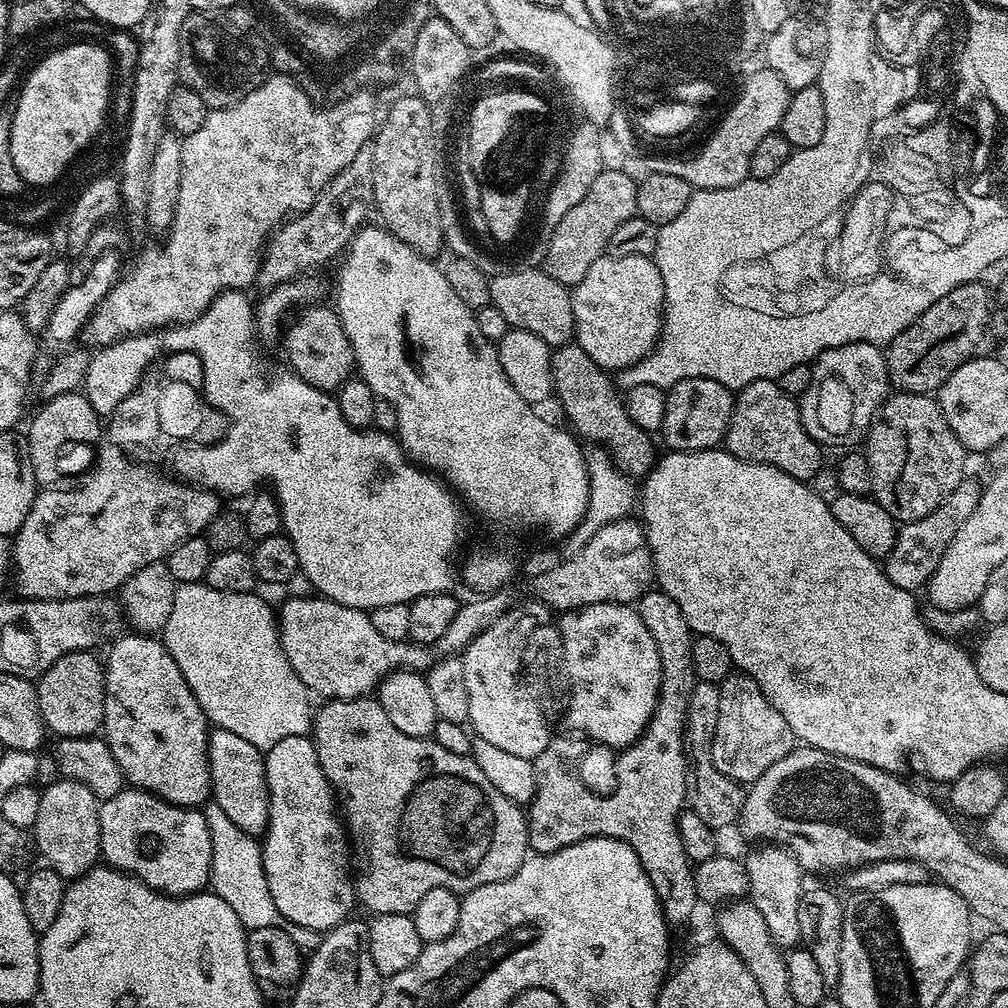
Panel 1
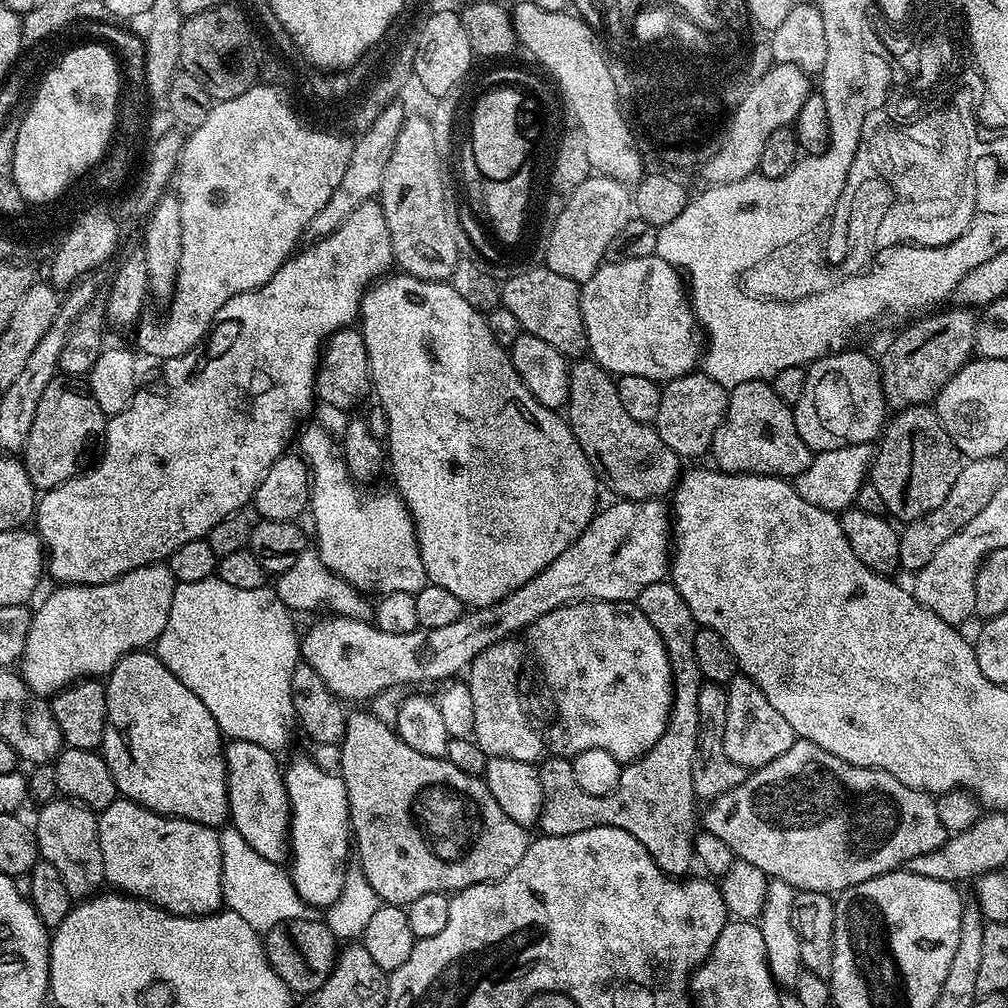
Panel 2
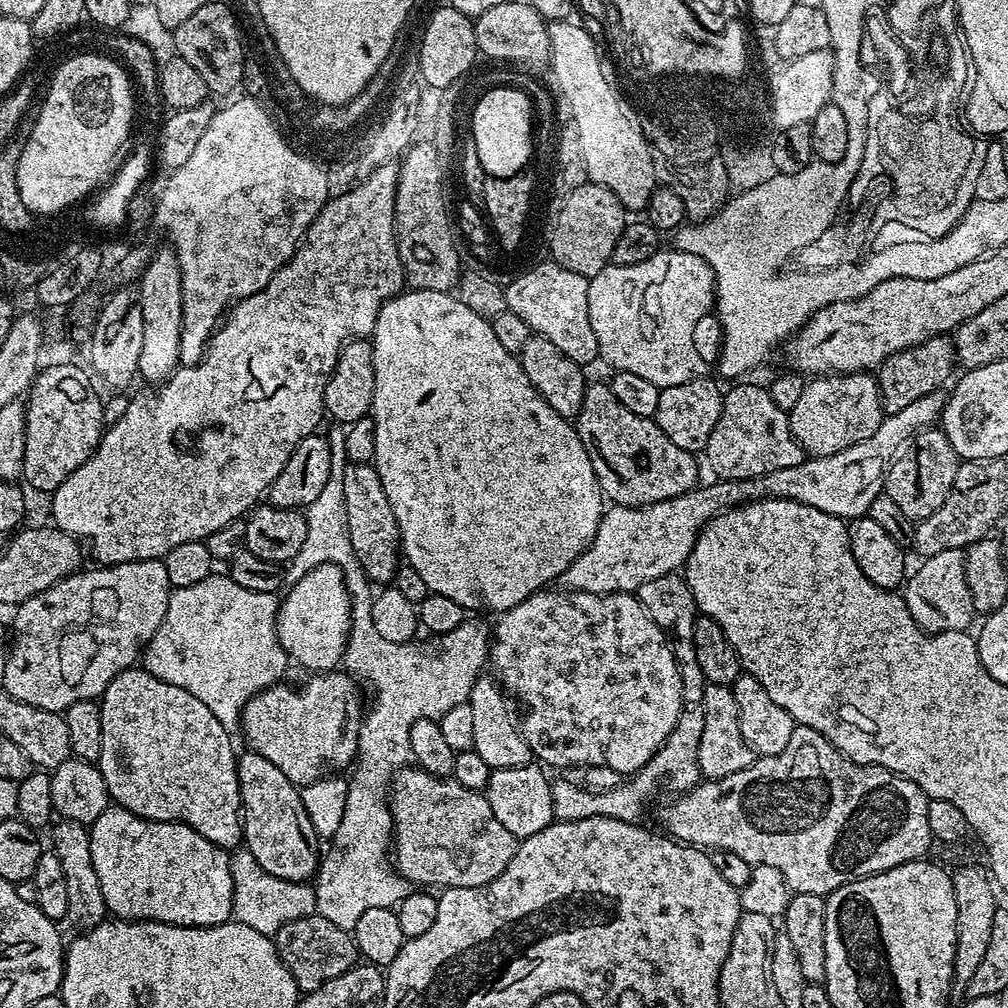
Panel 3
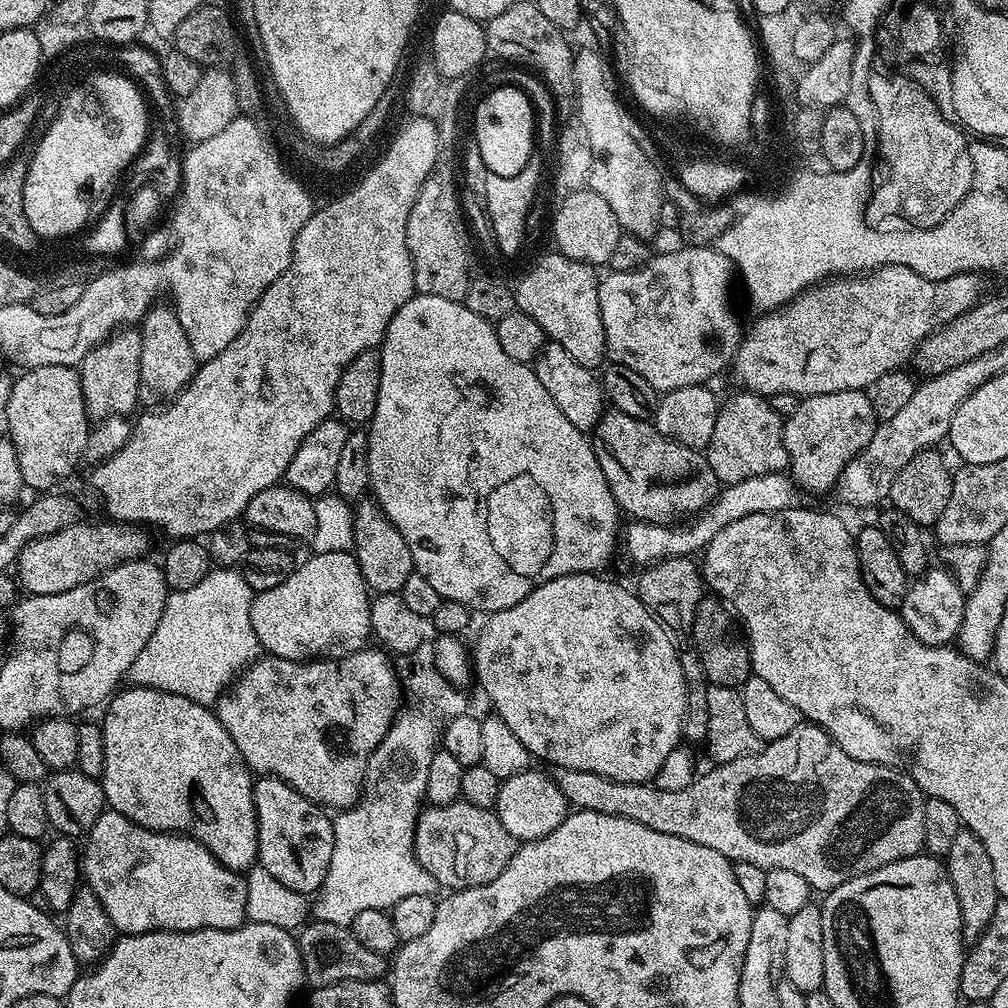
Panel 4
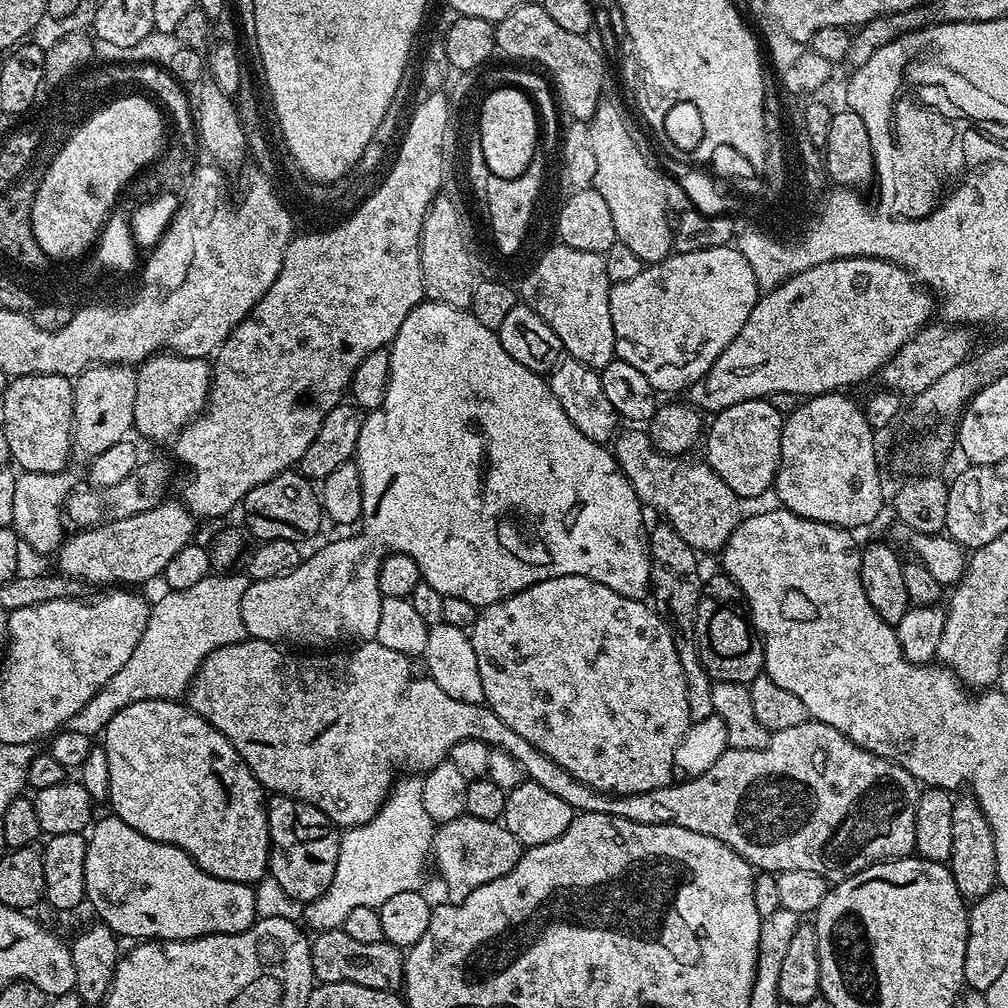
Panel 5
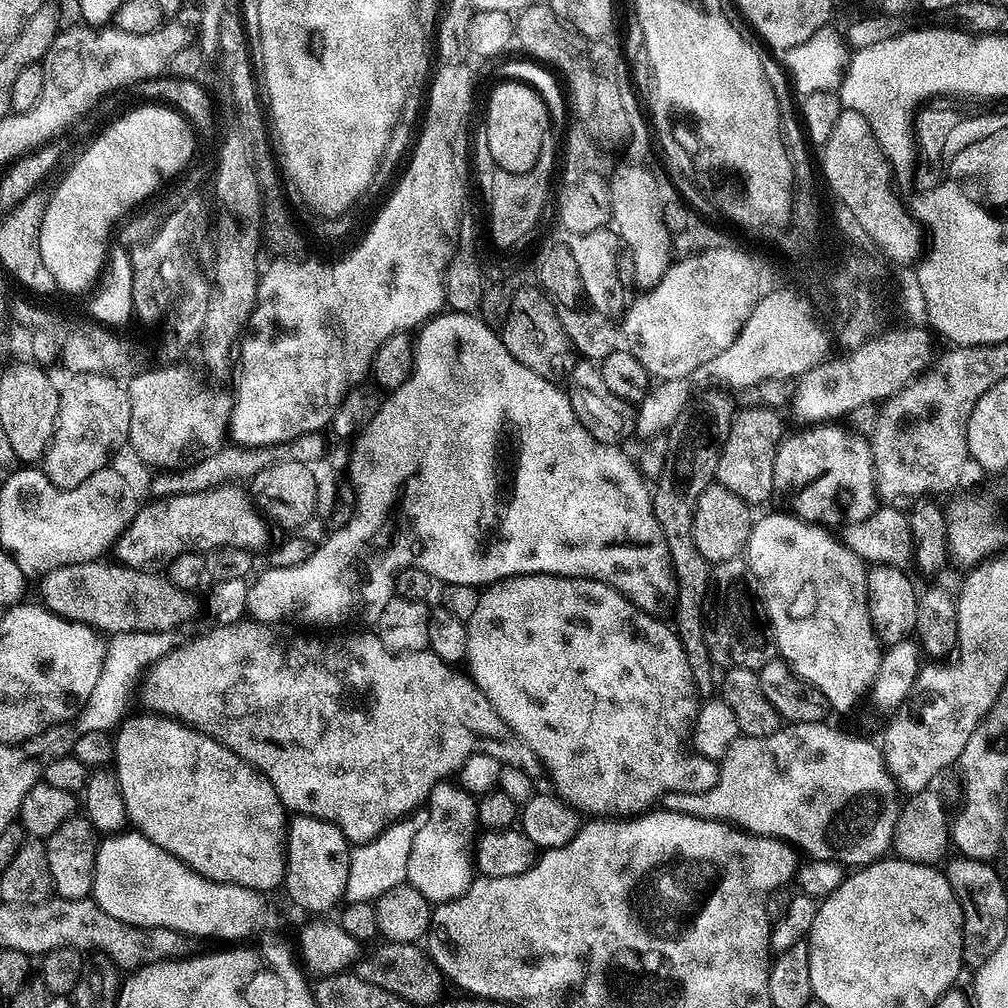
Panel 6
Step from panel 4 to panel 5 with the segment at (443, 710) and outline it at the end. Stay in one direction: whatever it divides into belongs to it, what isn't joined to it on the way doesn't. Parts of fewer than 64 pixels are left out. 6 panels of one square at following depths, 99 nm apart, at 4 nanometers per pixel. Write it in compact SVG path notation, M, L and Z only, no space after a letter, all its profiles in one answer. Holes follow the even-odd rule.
M404 774L392 785L388 799L370 818L370 822L347 829L340 837L338 850L338 866L334 866L334 878L330 886L318 898L304 904L303 923L313 933L328 932L332 928L343 928L346 917L358 906L370 906L379 909L386 898L394 898L394 894L421 891L424 884L424 863L429 863L432 850L432 834L434 821L426 814L426 802L422 802L423 779L416 774Z

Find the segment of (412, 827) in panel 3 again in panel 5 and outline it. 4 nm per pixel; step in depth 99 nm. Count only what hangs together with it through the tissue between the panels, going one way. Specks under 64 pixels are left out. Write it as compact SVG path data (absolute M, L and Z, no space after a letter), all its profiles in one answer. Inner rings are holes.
M465 814L447 820L433 831L430 856L434 864L436 860L436 868L444 879L447 899L453 904L461 904L478 886L486 886L494 882L494 878L510 874L525 851L524 845L504 828L503 823Z

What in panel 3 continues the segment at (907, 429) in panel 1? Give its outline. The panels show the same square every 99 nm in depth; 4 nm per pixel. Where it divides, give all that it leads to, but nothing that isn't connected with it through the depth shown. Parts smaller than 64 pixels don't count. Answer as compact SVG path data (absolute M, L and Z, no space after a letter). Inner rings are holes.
M936 426L925 428L924 431L918 432L912 437L907 447L888 467L884 477L884 492L890 498L894 498L894 503L902 510L902 514L906 514L906 518L910 518L914 522L925 520L930 518L930 514L934 514L940 509L942 502L946 502L946 498L954 486L954 474L958 474L961 463L960 457L956 455L954 446L950 446L943 430Z

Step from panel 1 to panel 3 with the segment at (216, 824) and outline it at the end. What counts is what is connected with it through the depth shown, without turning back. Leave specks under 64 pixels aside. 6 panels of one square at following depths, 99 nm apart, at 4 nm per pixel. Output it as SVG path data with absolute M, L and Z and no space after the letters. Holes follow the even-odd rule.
M247 850L233 851L230 859L230 874L234 882L232 915L235 923L250 926L250 930L258 930L258 934L275 937L276 932L282 930L282 926L286 926L286 922L316 915L316 889L311 883L274 878L274 874L269 874L254 859L254 854Z

